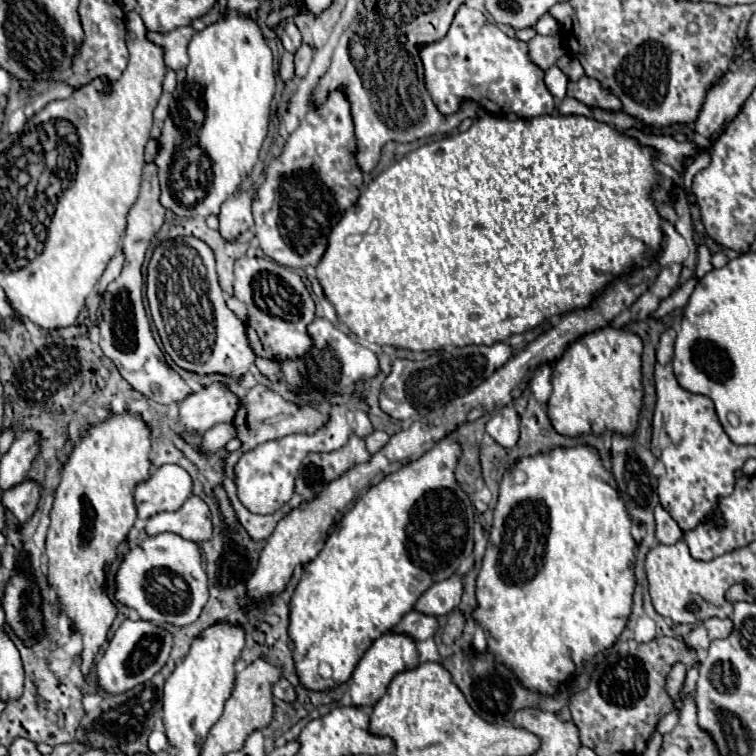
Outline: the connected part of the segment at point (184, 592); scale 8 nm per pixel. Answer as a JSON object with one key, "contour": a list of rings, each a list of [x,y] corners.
{"contour":[[[169,532],[149,536],[121,562],[115,596],[125,606],[135,608],[143,620],[153,624],[187,626],[195,622],[209,598],[207,574],[199,546]]]}

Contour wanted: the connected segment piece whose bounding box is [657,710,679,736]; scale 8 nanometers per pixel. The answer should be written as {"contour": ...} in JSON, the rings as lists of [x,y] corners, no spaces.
{"contour":[[[671,710],[671,712],[657,724],[657,732],[659,732],[661,736],[667,734],[667,732],[671,732],[673,726],[677,724],[677,720],[679,720],[679,712],[677,712],[677,710]]]}

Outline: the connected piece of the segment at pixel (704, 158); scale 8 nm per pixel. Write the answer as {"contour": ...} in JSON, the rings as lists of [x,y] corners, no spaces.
{"contour":[[[703,152],[703,154],[699,154],[691,164],[689,164],[689,168],[687,168],[687,172],[683,174],[683,184],[685,184],[685,190],[689,190],[689,186],[691,186],[691,180],[693,180],[693,176],[699,172],[699,170],[703,170],[703,168],[707,168],[709,166],[709,162],[711,162],[711,158],[709,158],[708,152]]]}

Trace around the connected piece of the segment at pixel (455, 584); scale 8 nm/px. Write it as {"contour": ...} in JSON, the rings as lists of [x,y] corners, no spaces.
{"contour":[[[453,574],[451,578],[435,582],[431,588],[427,588],[417,600],[415,610],[431,616],[449,614],[461,602],[461,594],[463,594],[463,578]]]}

